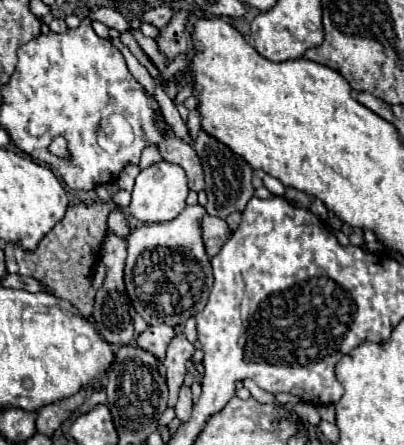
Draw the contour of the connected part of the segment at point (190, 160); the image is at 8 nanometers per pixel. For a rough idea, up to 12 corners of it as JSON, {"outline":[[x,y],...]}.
{"outline":[[177,136],[159,144],[163,160],[185,170],[189,190],[205,186],[197,152]]}

